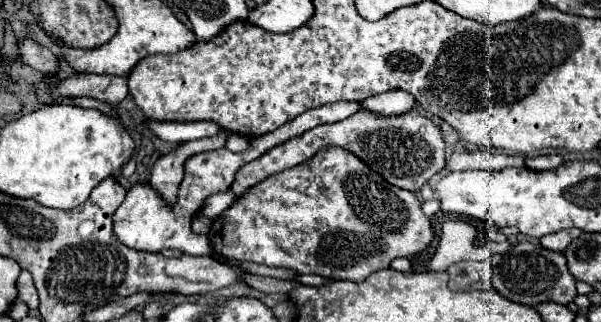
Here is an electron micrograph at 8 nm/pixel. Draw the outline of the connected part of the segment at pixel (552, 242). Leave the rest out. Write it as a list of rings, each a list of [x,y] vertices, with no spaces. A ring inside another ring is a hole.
[[[573,228],[573,230],[559,230],[557,234],[549,234],[549,236],[543,236],[541,238],[541,244],[549,250],[555,250],[555,252],[563,252],[573,238],[577,238],[579,234],[583,234],[581,230]]]

